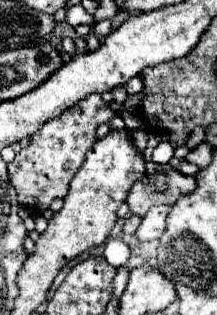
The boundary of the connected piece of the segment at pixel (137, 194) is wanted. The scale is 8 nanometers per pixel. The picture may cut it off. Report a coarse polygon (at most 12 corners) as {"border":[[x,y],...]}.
{"border":[[154,161],[128,193],[130,213],[174,205],[194,191],[188,177]]}

